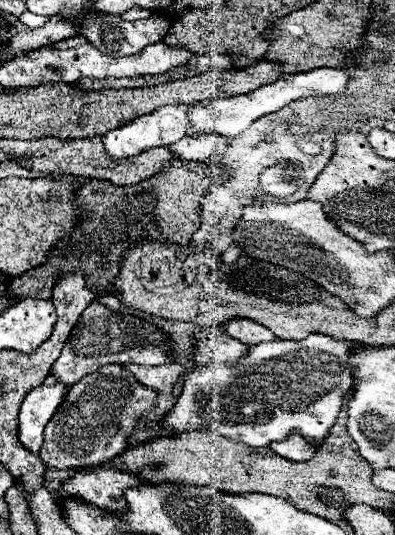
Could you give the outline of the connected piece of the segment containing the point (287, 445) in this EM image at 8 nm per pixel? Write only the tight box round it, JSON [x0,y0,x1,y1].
[270,434,318,462]

